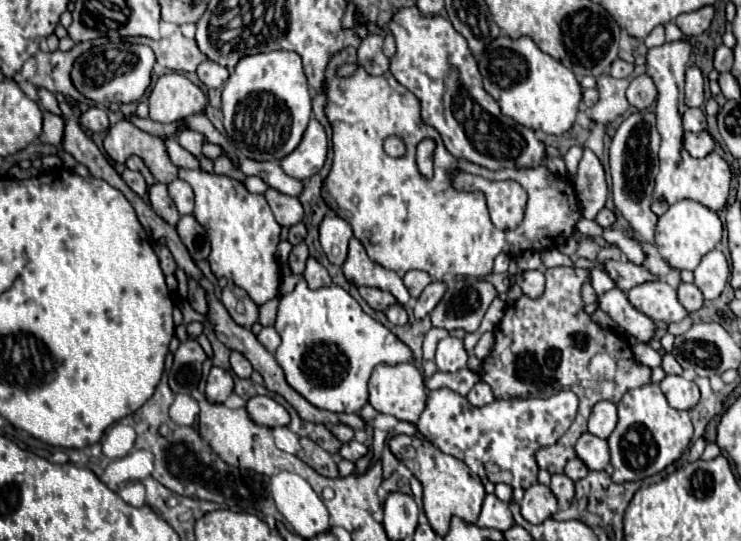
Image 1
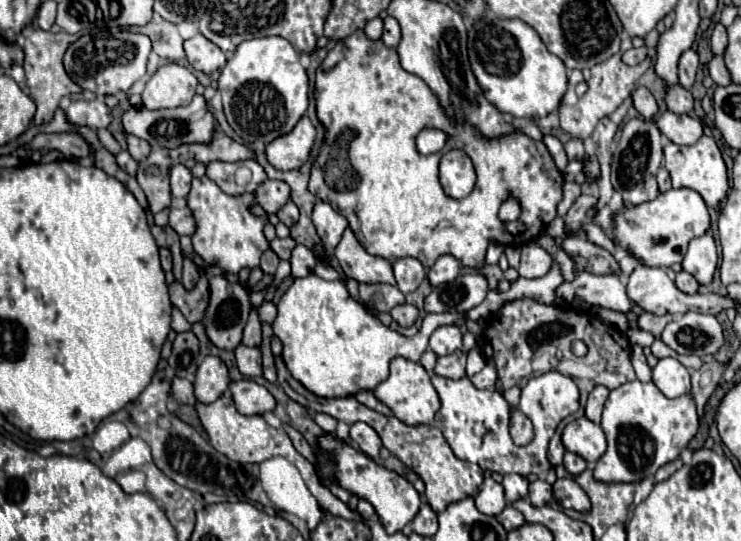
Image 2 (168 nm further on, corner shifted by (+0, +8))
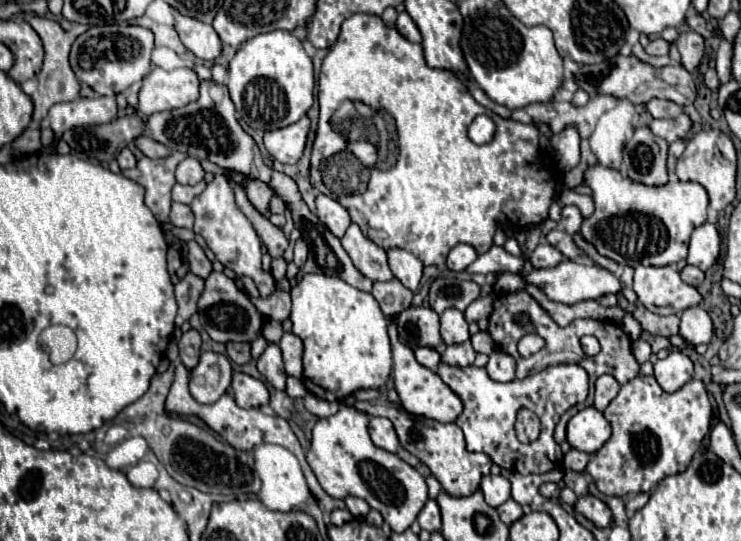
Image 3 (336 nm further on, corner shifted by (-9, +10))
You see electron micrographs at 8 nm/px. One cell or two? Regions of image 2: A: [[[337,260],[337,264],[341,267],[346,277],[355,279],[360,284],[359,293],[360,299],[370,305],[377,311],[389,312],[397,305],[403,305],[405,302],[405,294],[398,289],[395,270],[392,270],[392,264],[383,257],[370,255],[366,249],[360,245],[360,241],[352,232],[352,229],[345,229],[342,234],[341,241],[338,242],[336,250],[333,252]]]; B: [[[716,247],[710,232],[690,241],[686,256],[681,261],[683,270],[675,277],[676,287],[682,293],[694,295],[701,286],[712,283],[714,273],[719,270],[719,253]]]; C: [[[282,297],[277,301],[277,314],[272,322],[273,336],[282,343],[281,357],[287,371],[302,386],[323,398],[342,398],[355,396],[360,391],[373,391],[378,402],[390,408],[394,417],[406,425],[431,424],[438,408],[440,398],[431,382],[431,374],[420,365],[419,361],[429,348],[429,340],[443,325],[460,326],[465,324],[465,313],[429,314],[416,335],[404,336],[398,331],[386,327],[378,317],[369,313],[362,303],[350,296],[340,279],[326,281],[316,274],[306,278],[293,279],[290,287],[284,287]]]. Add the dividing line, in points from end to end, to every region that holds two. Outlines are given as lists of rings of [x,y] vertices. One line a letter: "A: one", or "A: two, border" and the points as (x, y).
A: two, border (360, 284), (386, 282), (396, 286)
B: two, border (682, 270), (689, 272), (700, 286)
C: two, border (418, 362), (400, 355), (397, 356), (389, 363), (386, 376), (373, 390)

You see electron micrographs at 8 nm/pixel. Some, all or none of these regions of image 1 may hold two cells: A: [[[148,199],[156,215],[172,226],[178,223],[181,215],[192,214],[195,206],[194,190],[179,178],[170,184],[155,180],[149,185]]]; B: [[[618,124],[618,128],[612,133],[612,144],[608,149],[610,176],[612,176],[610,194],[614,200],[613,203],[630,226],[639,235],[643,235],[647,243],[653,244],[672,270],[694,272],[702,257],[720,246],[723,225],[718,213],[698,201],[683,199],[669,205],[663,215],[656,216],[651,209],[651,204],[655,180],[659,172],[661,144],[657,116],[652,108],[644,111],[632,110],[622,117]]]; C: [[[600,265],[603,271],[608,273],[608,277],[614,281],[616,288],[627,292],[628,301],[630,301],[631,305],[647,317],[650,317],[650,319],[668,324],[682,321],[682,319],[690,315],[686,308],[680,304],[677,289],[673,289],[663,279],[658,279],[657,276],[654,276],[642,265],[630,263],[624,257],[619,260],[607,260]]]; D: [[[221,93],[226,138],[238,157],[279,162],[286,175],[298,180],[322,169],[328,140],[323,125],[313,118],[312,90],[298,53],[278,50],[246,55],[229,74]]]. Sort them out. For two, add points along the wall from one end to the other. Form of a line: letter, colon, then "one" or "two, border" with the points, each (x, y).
A: two, border (167, 184), (168, 194), (180, 215)
B: two, border (658, 216), (653, 231), (653, 244)
C: two, border (657, 279), (641, 282), (627, 292)
D: two, border (312, 118), (307, 122), (300, 142), (279, 162)

